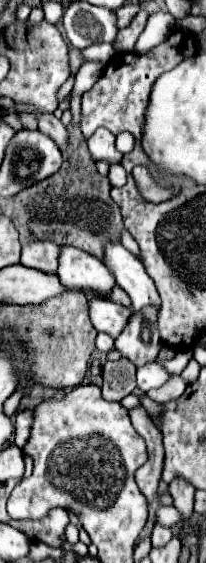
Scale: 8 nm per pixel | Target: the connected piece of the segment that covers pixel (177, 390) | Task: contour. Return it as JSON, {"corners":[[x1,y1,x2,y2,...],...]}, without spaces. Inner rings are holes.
{"corners":[[170,375,170,379,162,387,150,389,146,395,156,403,166,403,166,401,178,399,186,391,186,387,188,387,188,383,180,375]]}

